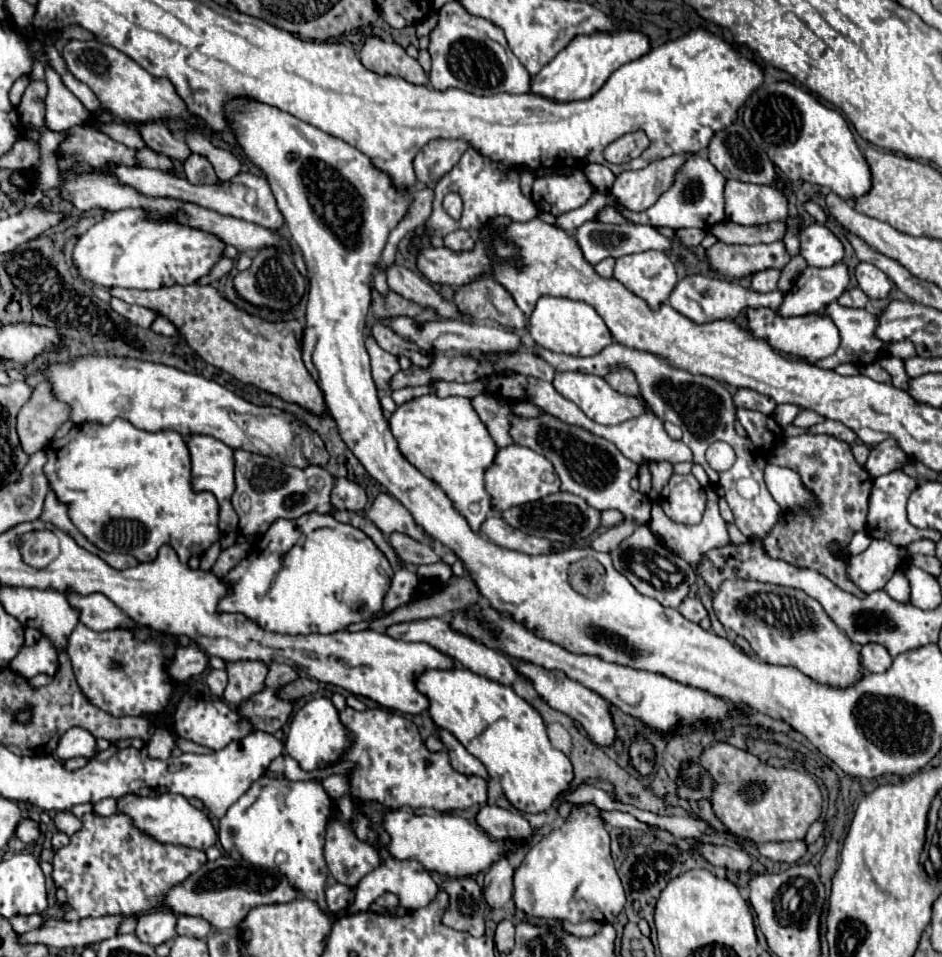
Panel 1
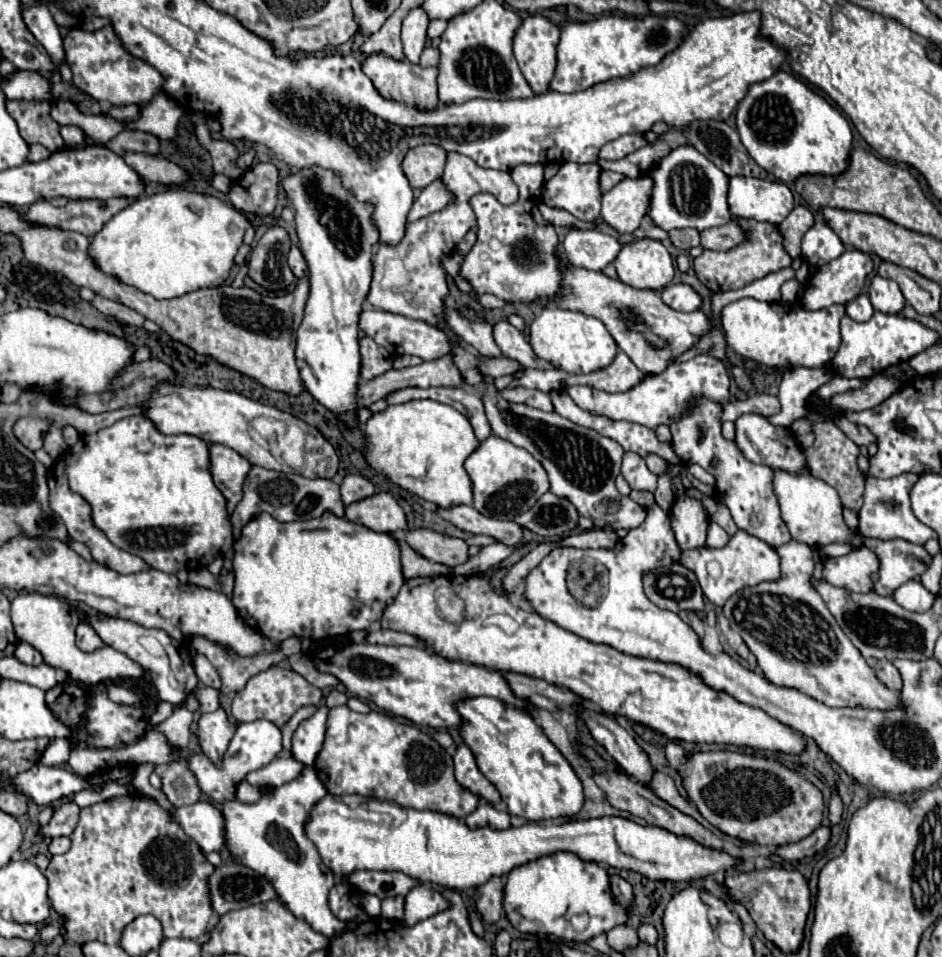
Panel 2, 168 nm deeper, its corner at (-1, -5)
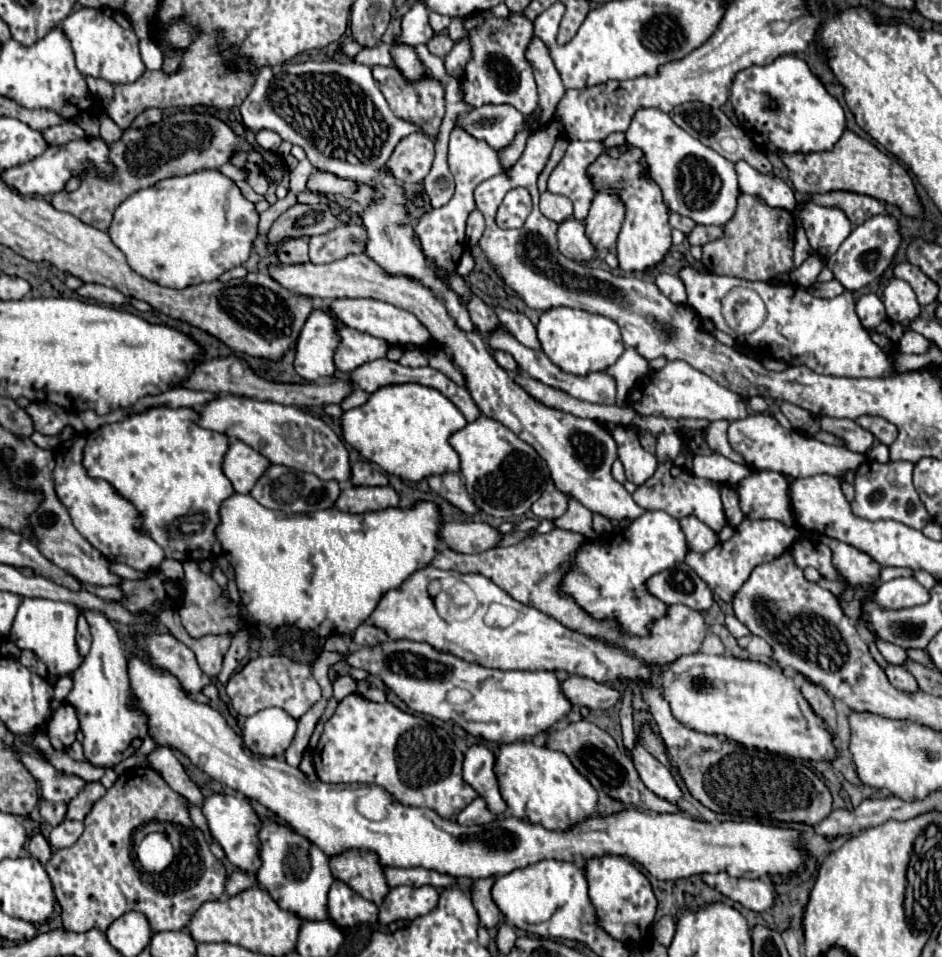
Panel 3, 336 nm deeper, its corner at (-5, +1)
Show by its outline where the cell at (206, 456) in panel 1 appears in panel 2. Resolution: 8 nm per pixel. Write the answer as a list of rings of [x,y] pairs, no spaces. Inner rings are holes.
[[[212,444],[210,456],[212,456],[210,470],[214,476],[214,484],[220,488],[220,492],[228,500],[228,512],[232,514],[236,504],[242,500],[242,484],[252,464],[244,456],[240,456],[236,450],[222,444]]]

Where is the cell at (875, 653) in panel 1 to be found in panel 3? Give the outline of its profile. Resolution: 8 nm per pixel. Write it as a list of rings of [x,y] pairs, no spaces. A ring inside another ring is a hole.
[[[888,666],[886,668],[886,676],[888,676],[890,684],[894,688],[898,688],[898,690],[904,690],[904,692],[916,692],[918,690],[918,682],[902,666]]]

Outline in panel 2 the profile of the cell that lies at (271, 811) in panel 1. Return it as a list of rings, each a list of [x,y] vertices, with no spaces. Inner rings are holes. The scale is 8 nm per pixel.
[[[304,766],[292,782],[276,788],[270,796],[264,794],[256,804],[226,800],[222,804],[222,814],[226,818],[226,844],[230,854],[244,866],[268,878],[278,890],[278,902],[282,902],[296,918],[308,922],[326,938],[334,938],[346,932],[346,924],[334,918],[328,908],[328,892],[334,886],[334,874],[328,866],[324,866],[316,846],[304,832],[310,806],[314,806],[318,798],[324,798],[326,792],[328,790],[318,780],[314,768]]]

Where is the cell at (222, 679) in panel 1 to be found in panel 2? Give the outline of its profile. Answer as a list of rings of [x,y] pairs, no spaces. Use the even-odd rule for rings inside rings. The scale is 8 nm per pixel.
[[[196,654],[196,656],[192,658],[192,666],[194,666],[196,676],[200,678],[200,682],[202,682],[202,684],[212,686],[212,688],[220,688],[220,684],[222,684],[220,674],[218,674],[218,672],[216,672],[216,668],[208,662],[208,658],[206,658],[206,656]]]

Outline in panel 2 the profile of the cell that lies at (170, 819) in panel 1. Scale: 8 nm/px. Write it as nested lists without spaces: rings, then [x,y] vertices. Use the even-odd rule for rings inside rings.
[[[196,802],[176,808],[172,818],[184,828],[184,832],[198,842],[204,854],[220,852],[226,846],[224,816],[212,802]]]

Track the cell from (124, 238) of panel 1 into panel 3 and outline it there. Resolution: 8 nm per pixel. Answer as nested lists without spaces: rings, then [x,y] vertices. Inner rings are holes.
[[[200,170],[186,176],[160,180],[158,184],[134,192],[114,212],[108,228],[112,242],[122,250],[130,268],[166,288],[188,288],[192,284],[218,280],[226,270],[244,264],[250,256],[252,242],[258,236],[258,214],[236,184],[218,170]]]

